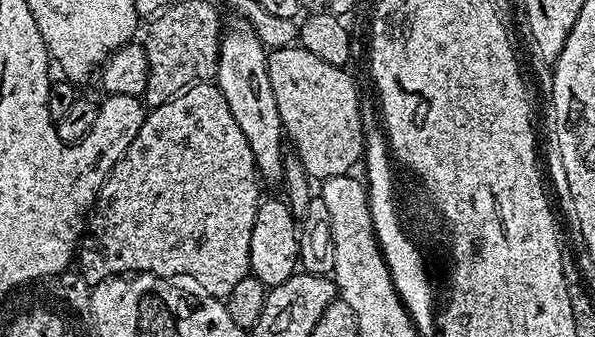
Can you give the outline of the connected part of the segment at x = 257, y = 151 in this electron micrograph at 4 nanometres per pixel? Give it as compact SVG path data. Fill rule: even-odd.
M231 18L223 26L215 85L223 92L223 100L227 100L227 108L231 108L231 116L235 116L243 136L247 136L247 145L251 148L251 156L255 156L260 181L277 184L281 182L287 152L281 148L281 117L275 104L275 92L271 92L271 80L267 76L267 49L252 30L248 18Z

